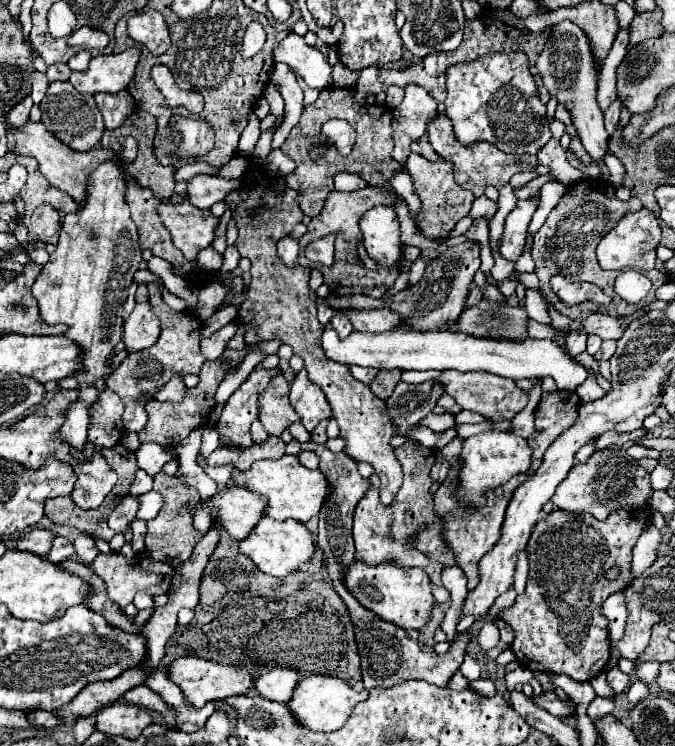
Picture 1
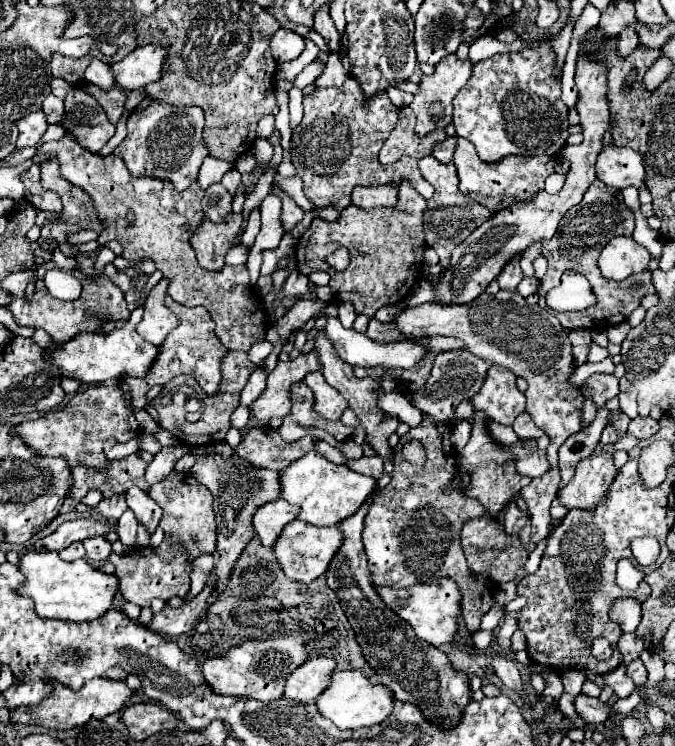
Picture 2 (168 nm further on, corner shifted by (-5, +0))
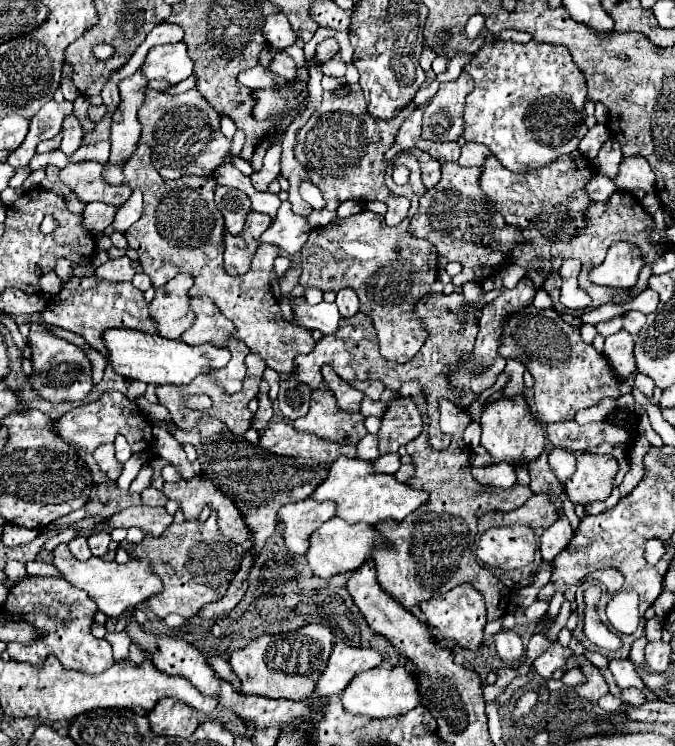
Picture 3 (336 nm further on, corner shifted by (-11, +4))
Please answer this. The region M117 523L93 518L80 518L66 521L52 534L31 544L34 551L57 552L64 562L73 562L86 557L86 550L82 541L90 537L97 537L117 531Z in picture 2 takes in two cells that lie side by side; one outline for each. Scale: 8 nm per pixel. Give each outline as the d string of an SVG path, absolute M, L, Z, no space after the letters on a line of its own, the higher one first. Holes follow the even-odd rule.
M80 518L73 521L66 521L52 534L37 540L31 544L34 551L57 552L72 545L72 542L82 542L90 537L97 537L117 531L117 523L110 523L104 520L96 521L93 518Z
M72 542L72 545L67 546L58 553L64 562L73 562L77 559L86 557L86 550L82 542Z

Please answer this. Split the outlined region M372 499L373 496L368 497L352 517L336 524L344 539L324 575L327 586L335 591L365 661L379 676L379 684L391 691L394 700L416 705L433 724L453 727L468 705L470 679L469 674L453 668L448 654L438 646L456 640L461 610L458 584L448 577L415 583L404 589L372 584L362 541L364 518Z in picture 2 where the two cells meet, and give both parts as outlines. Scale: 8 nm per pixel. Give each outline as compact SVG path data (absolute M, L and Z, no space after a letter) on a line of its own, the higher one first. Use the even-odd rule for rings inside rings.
M373 496L368 497L352 517L336 524L344 539L324 575L327 586L335 591L365 661L379 676L379 684L391 691L394 700L416 705L433 724L443 728L453 727L461 719L461 713L470 699L469 674L453 668L448 654L437 646L418 638L413 627L397 616L374 590L362 541L364 518L372 499Z
M438 578L436 581L415 583L414 586L402 587L374 585L374 590L388 607L405 619L413 627L417 637L432 646L450 644L456 640L458 616L460 616L461 593L458 584L451 578Z

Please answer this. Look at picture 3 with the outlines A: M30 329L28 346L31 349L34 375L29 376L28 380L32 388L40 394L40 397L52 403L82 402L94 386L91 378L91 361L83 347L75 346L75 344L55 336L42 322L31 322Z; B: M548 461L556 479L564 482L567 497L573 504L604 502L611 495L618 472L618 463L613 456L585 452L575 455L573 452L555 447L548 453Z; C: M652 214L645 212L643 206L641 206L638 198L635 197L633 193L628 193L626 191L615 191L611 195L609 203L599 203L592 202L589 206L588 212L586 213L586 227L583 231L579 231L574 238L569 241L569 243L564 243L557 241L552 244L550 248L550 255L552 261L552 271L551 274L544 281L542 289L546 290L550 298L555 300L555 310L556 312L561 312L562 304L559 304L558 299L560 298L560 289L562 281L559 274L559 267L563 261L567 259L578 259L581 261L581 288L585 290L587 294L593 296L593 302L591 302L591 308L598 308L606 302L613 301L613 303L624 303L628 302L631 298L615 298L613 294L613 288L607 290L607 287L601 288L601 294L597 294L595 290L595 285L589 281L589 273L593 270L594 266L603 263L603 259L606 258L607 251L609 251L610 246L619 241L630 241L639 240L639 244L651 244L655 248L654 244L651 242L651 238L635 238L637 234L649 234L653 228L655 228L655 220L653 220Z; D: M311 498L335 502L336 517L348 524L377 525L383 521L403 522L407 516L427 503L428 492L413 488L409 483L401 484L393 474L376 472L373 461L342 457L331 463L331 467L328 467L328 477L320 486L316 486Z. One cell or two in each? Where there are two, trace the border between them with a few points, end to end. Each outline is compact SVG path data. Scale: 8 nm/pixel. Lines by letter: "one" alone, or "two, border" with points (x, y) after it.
A: one
B: two, border (576, 455), (574, 471), (564, 483)
C: one
D: one

